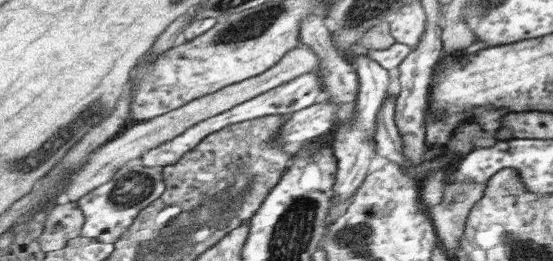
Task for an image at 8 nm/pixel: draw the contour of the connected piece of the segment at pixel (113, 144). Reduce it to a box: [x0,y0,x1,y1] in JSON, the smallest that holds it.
[62,44,322,202]

